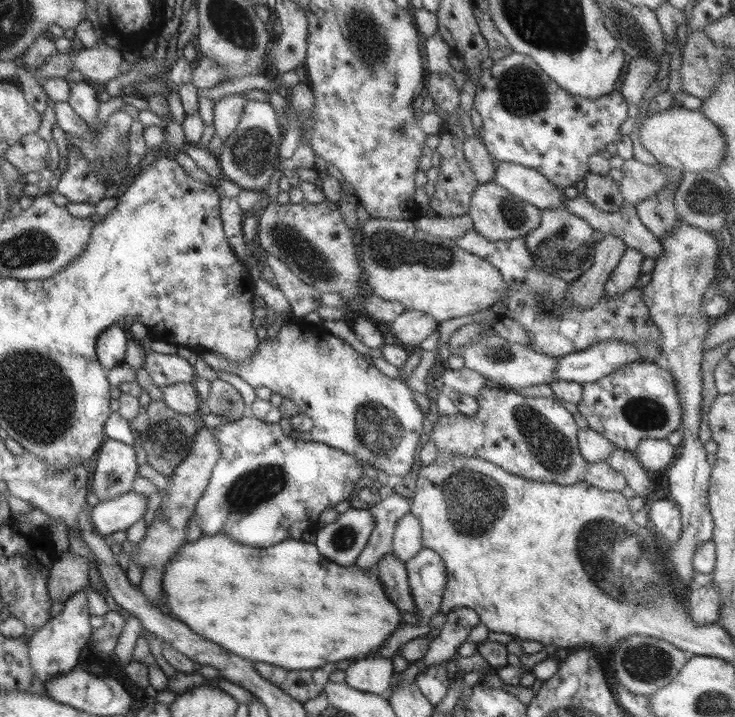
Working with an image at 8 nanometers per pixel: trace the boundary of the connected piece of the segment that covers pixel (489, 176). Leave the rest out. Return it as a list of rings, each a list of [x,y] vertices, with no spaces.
[[[467,137],[463,151],[474,172],[474,176],[480,183],[489,183],[496,176],[496,160],[488,152],[486,145],[474,137]]]

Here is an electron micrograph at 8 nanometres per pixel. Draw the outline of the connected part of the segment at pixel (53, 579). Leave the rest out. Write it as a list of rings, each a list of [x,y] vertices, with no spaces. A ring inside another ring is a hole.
[[[69,550],[59,553],[47,578],[48,594],[53,602],[65,602],[74,593],[89,589],[88,569],[86,557]]]

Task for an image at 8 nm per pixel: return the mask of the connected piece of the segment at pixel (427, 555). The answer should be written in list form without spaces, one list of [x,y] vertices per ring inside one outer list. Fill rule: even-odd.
[[[423,547],[406,562],[409,587],[414,599],[416,620],[429,622],[441,612],[441,602],[447,585],[448,575],[443,558],[433,550]]]

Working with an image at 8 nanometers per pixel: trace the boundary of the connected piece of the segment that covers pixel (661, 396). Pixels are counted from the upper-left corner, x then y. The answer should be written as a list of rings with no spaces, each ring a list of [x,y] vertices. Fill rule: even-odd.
[[[632,363],[610,373],[595,382],[588,382],[583,386],[582,401],[578,403],[580,414],[588,420],[591,430],[596,430],[608,438],[616,447],[635,452],[642,440],[666,439],[669,434],[681,431],[682,408],[676,390],[676,382],[663,363]]]

